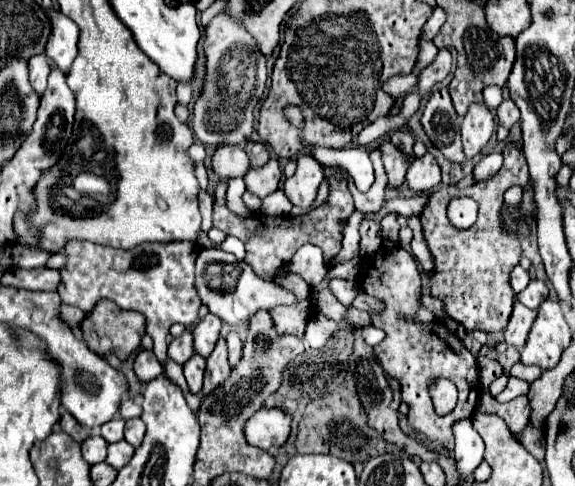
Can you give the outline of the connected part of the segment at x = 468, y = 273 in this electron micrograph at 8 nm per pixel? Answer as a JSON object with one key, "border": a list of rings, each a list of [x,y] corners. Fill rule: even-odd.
{"border":[[[507,143],[503,149],[505,163],[489,179],[477,181],[469,189],[457,189],[443,185],[433,191],[419,215],[423,237],[435,261],[435,271],[429,277],[431,295],[443,299],[445,311],[451,319],[461,323],[465,329],[479,329],[485,333],[497,333],[507,327],[509,315],[513,311],[513,289],[509,285],[509,273],[521,259],[519,241],[505,233],[501,227],[501,205],[503,193],[513,187],[525,187],[529,183],[527,163],[513,143]],[[451,197],[471,197],[479,203],[479,217],[469,229],[455,229],[445,215],[447,203]]]}

